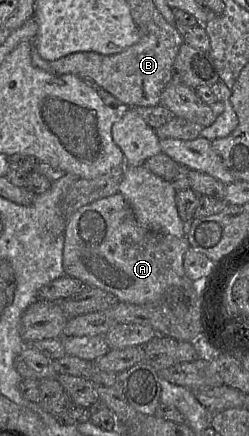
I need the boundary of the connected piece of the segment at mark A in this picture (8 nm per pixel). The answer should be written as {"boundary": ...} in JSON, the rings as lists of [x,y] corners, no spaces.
{"boundary":[[[119,192],[83,206],[66,220],[63,268],[66,276],[81,280],[115,295],[120,302],[146,304],[159,300],[177,286],[190,285],[183,265],[185,252],[190,247],[187,236],[176,237],[141,226],[135,214]]]}

